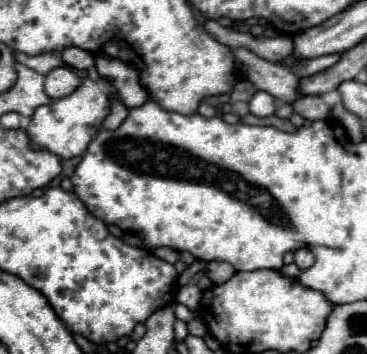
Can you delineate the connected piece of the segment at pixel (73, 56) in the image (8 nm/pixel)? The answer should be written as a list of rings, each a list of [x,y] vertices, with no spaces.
[[[67,47],[67,49],[63,49],[63,51],[61,51],[61,59],[63,59],[67,65],[71,65],[71,67],[75,67],[75,69],[79,69],[79,71],[89,69],[91,65],[95,65],[93,53],[87,53],[87,51],[79,49],[79,47]]]

